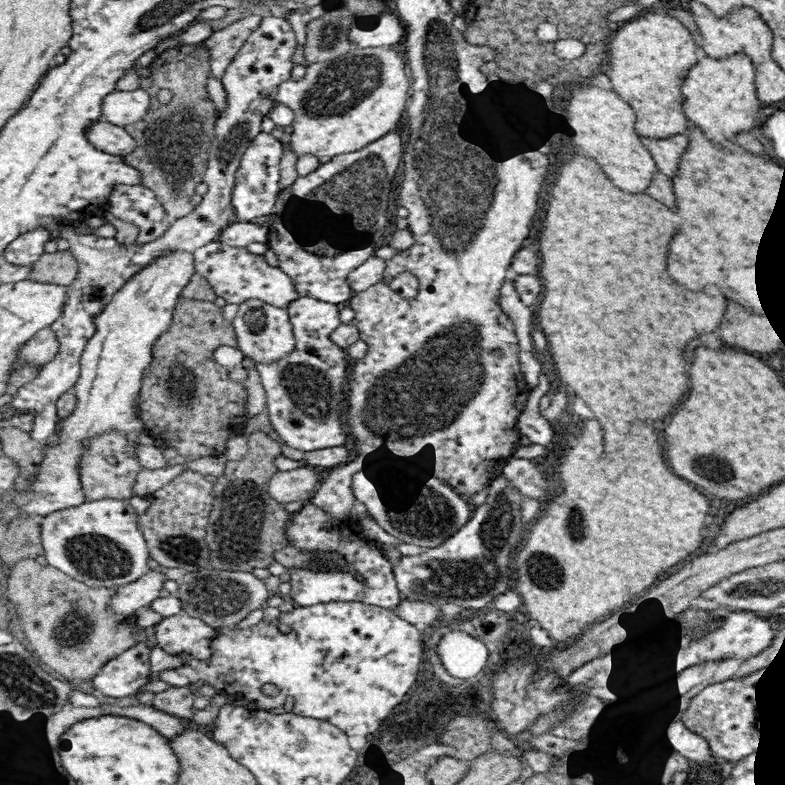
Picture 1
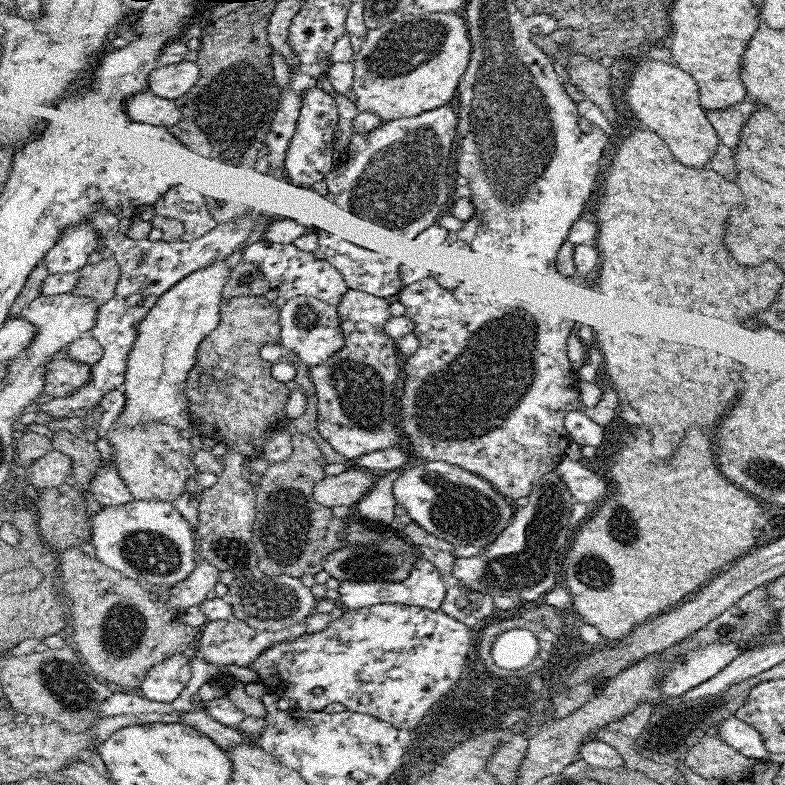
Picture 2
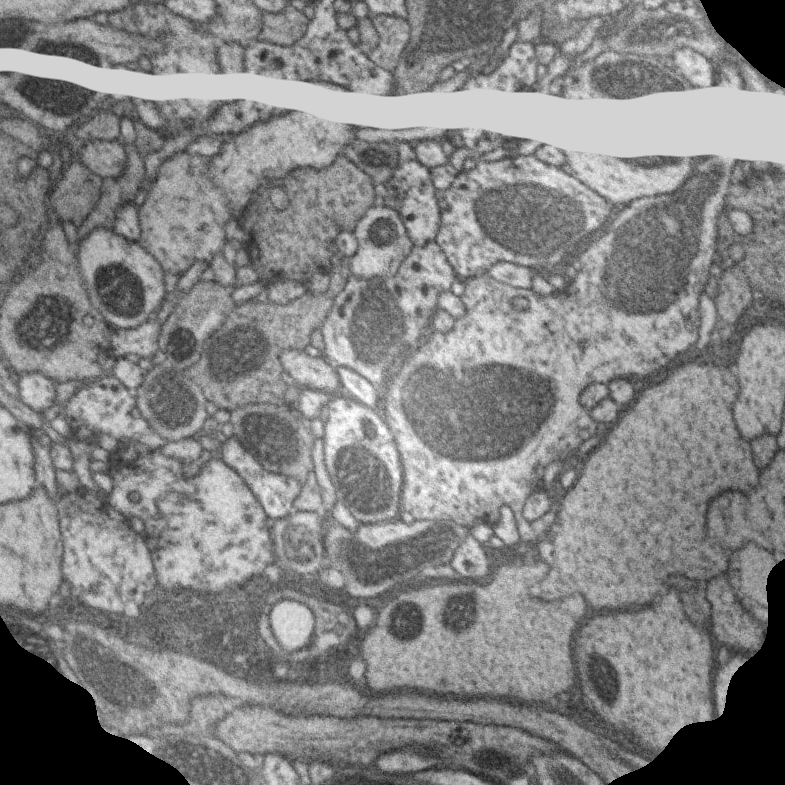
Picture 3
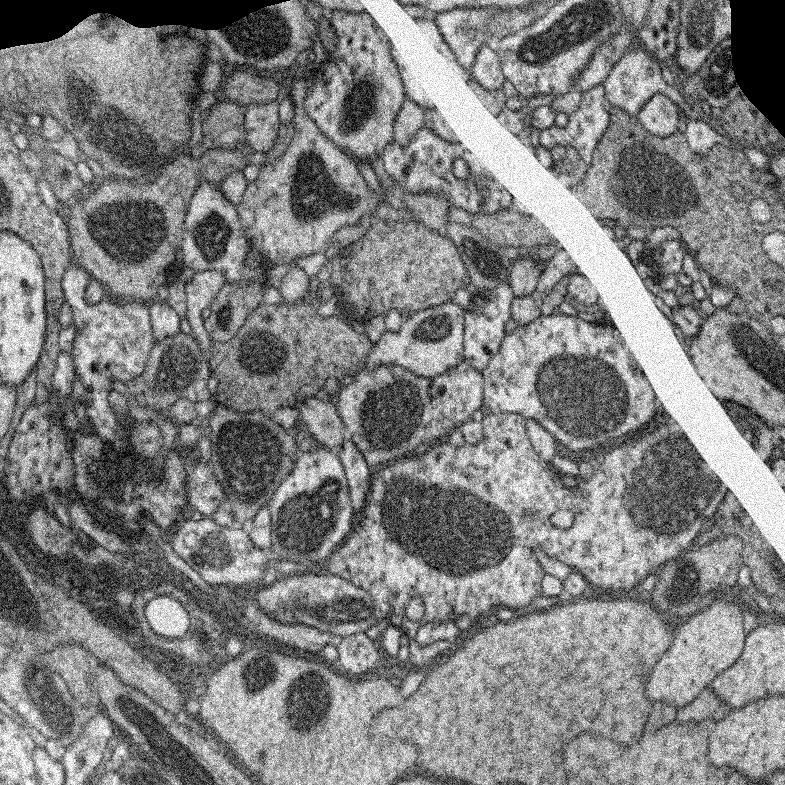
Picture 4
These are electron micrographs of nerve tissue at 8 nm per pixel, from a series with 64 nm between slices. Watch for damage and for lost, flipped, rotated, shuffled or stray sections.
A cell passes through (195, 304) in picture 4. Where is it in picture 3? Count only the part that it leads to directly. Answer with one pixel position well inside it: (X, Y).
(142, 342)

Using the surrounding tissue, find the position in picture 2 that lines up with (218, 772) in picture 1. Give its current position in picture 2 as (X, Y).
(261, 775)

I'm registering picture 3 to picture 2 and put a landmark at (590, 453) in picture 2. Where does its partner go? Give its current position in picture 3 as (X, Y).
(492, 540)

